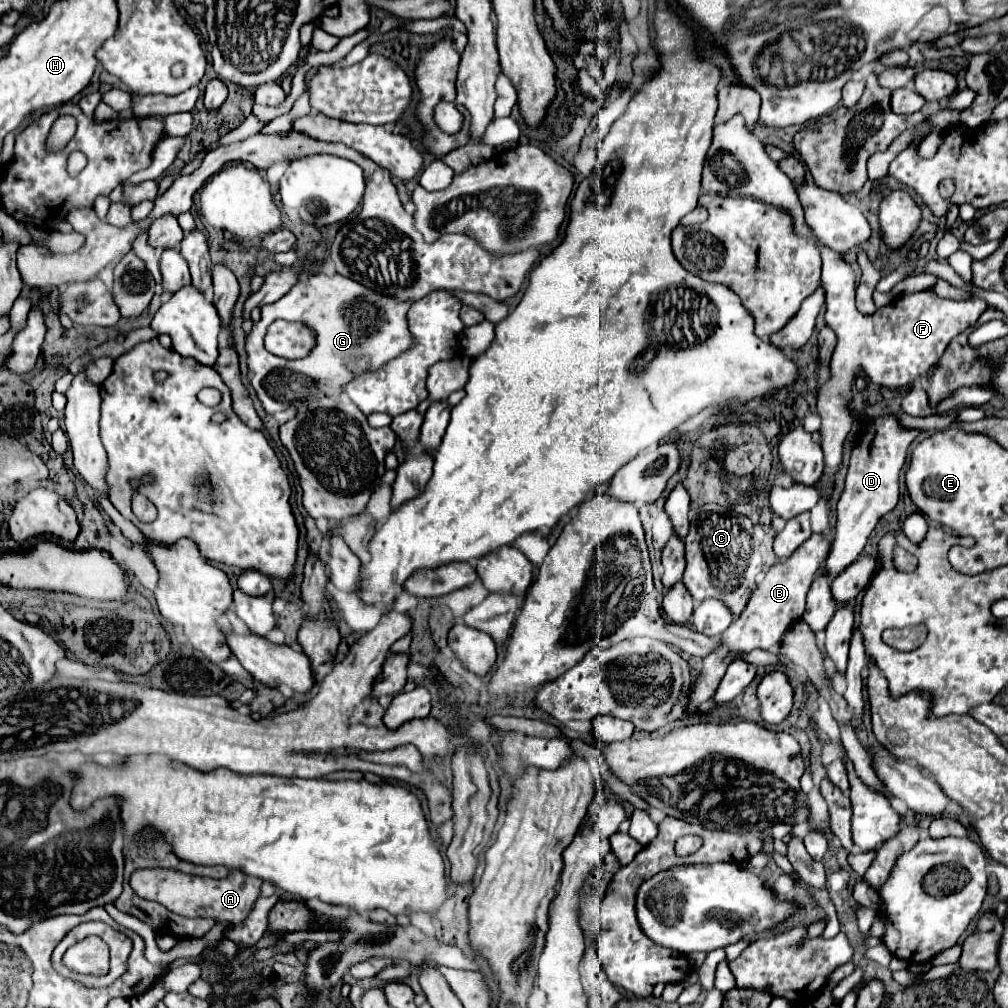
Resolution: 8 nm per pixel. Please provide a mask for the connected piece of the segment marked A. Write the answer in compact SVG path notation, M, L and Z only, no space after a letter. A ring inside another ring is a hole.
M139 869L131 875L133 891L149 901L157 901L165 905L169 911L183 915L183 917L213 917L219 923L229 921L233 925L241 923L249 911L253 909L255 899L259 897L261 879L253 879L243 875L241 871L231 871L225 879L211 879L211 877L195 877L187 873L179 873L175 869Z

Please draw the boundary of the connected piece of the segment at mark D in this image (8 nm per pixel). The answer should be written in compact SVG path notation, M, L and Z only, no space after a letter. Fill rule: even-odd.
M879 415L867 423L861 441L851 453L845 489L837 503L837 535L831 555L825 563L825 575L837 577L845 571L863 551L877 521L889 513L899 501L899 473L907 459L907 449L919 435L919 429L907 429L899 423L897 415Z

